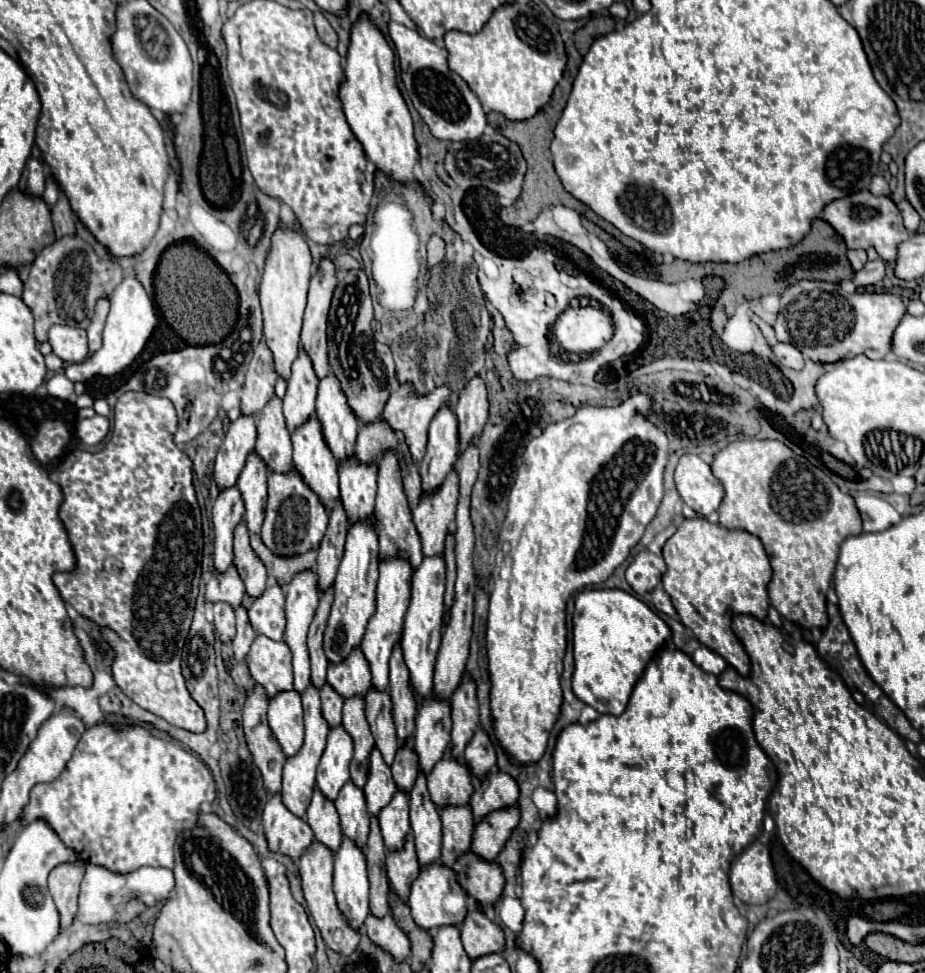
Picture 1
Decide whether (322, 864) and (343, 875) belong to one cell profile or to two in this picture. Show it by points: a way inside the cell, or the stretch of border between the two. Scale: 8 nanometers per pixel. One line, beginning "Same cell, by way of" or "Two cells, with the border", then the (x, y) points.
Two cells, with the border (333, 853), (333, 891), (338, 910), (340, 910), (341, 915), (344, 915), (346, 922), (350, 928), (353, 928), (353, 931), (362, 932)

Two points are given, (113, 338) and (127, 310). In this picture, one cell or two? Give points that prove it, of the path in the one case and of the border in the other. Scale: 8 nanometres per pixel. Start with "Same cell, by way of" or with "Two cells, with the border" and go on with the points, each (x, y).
Same cell, by way of (126, 327)

